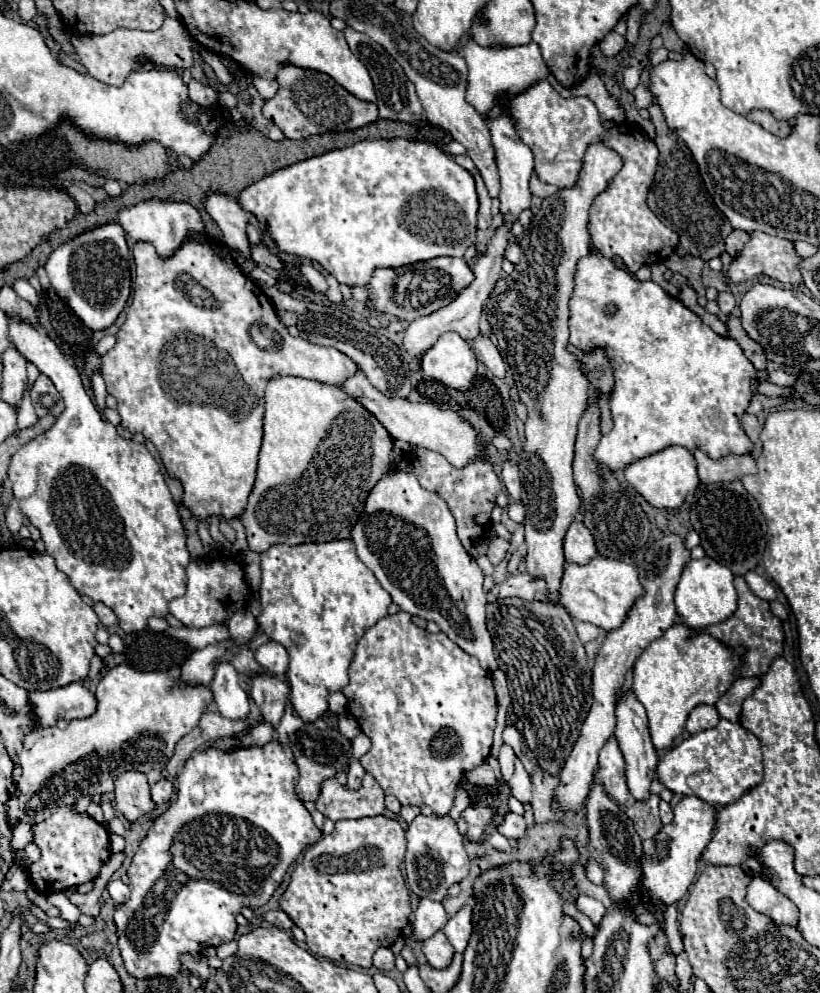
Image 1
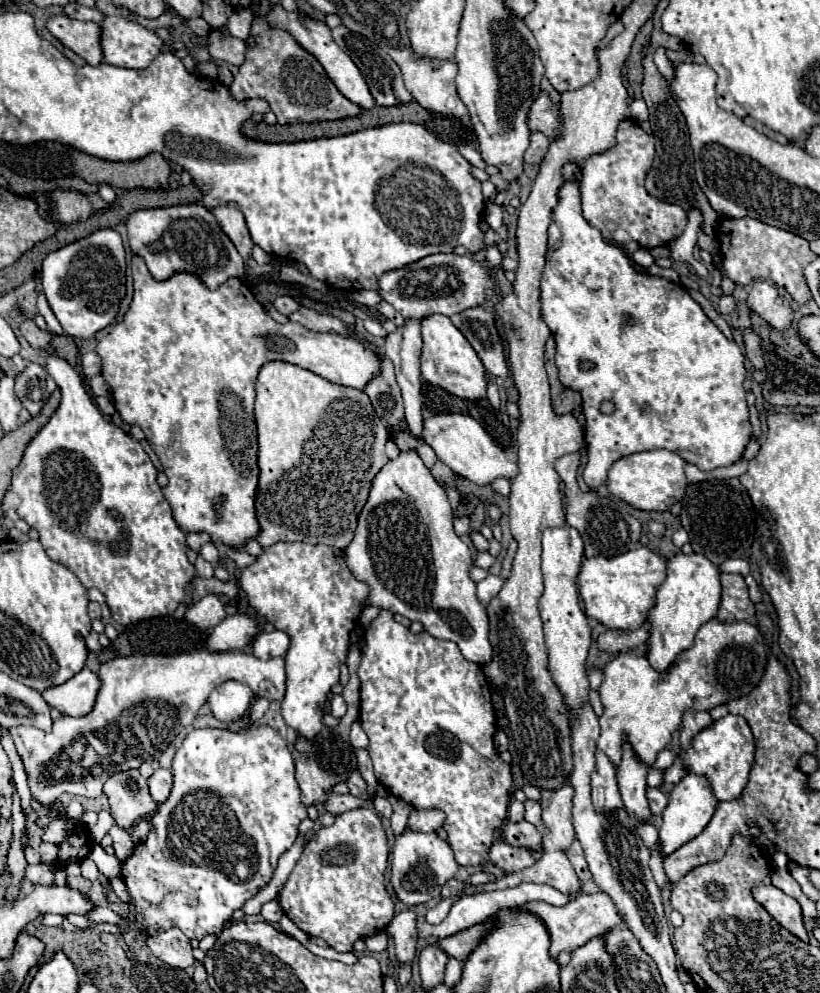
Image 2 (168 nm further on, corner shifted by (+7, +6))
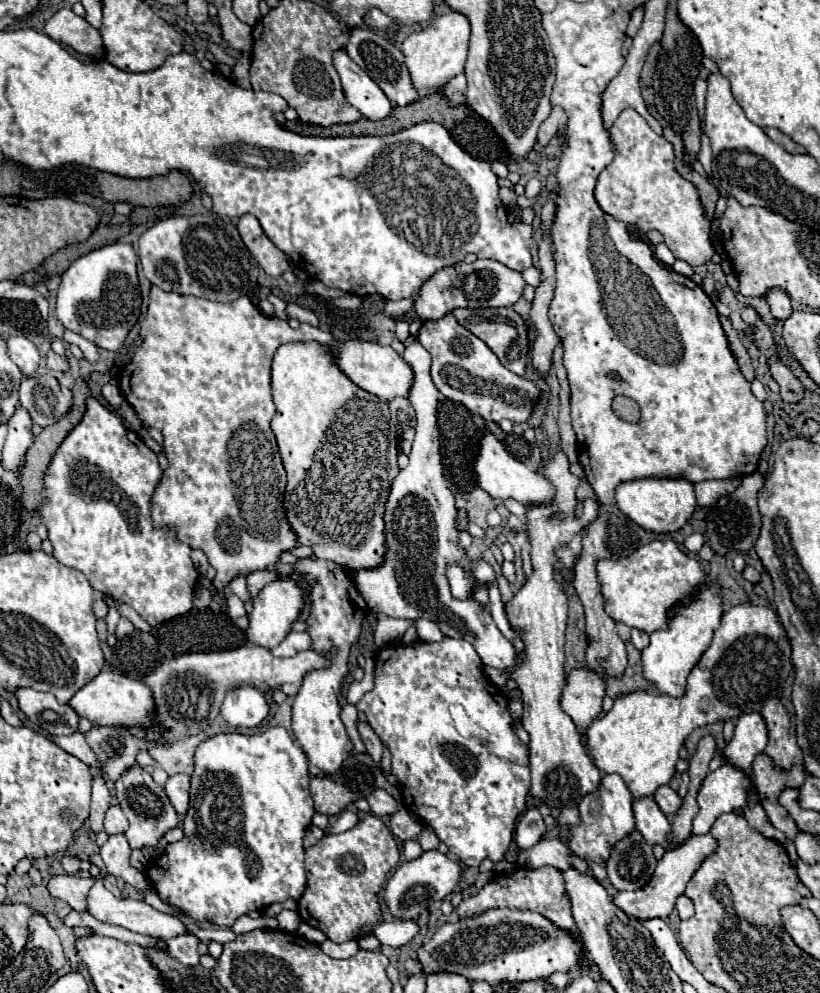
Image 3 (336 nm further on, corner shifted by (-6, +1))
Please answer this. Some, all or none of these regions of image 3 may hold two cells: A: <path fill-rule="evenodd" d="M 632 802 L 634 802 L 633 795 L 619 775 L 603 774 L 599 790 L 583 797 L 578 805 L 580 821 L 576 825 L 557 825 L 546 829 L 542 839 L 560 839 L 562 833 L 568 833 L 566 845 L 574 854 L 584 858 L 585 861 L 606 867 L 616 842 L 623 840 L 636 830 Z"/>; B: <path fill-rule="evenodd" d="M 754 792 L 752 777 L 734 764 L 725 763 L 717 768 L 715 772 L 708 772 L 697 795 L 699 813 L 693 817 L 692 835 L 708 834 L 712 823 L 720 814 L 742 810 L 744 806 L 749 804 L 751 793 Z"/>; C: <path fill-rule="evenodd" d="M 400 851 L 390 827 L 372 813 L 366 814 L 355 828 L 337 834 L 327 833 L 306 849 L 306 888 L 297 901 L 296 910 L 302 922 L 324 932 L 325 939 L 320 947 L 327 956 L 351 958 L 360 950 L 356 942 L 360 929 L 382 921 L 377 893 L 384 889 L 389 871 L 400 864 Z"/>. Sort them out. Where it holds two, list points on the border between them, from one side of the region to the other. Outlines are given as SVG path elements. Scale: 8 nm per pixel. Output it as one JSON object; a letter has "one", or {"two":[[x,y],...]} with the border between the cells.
{"A":"one","B":"one","C":{"two":[[325,938],[336,942],[342,942],[351,938],[355,939]]}}

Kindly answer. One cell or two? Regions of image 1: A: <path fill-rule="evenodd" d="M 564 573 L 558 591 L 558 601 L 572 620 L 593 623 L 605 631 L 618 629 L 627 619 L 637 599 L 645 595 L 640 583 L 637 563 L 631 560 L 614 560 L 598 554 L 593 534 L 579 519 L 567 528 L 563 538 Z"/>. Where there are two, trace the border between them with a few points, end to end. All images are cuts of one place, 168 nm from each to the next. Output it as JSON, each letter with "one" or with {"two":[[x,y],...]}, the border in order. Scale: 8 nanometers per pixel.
{"A":{"two":[[599,555],[594,556],[584,564],[576,562],[568,562],[566,564]]}}

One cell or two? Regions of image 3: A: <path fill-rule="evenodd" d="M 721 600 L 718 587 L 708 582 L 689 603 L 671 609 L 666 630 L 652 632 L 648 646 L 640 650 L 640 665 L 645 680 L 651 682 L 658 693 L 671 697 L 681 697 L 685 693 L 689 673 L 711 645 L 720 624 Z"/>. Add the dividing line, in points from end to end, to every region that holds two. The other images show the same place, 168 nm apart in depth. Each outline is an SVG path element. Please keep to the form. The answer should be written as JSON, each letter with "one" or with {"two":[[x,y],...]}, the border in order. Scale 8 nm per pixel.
{"A":"one"}

